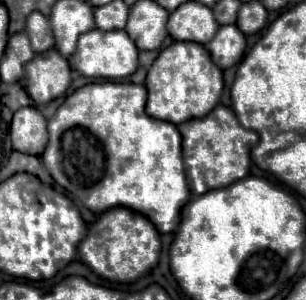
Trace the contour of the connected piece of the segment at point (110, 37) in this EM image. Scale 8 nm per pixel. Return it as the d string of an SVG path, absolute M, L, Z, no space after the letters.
M92 29L78 39L78 49L72 57L68 57L72 69L76 69L84 77L102 77L102 79L124 79L132 75L138 67L138 49L134 41L124 31L108 31L102 33Z

